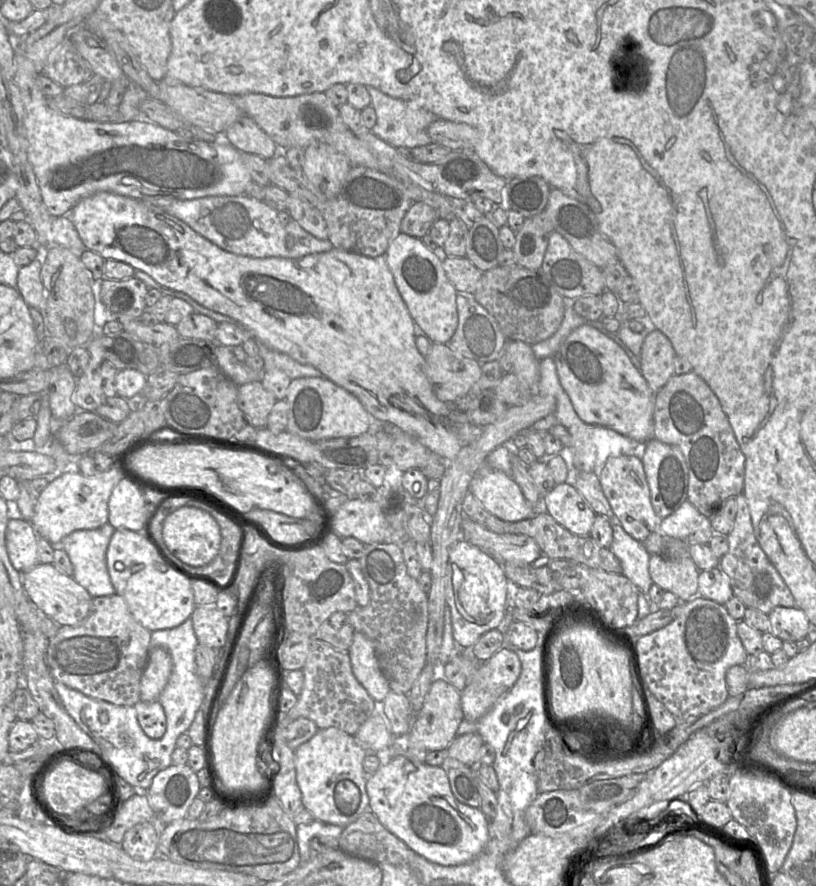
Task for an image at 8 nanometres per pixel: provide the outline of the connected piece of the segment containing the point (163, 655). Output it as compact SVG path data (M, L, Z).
M153 648L140 682L140 700L158 700L172 672L172 658L164 648Z

